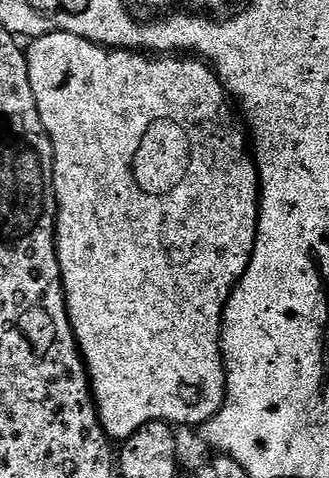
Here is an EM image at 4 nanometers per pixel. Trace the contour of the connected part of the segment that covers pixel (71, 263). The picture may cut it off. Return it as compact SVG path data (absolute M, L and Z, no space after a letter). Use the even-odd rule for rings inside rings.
M67 31L42 33L33 43L34 45L28 46L27 49L29 78L31 79L31 91L35 95L35 103L39 107L39 119L43 119L43 127L53 144L53 194L57 200L57 258L61 268L61 282L65 288L65 306L69 312L69 322L77 340L77 348L81 351L81 360L85 362L85 372L89 374L89 388L93 390L93 401L97 405L97 418L101 420L105 434L117 443L124 443L128 437L135 435L135 431L139 431L139 427L152 421L168 421L174 427L180 427L180 425L200 427L213 418L221 410L221 404L225 402L225 360L221 358L221 318L225 316L225 305L229 302L229 294L237 285L238 277L243 275L243 271L247 271L247 267L251 263L251 255L257 238L261 191L257 184L257 162L253 159L246 130L231 104L229 94L225 92L224 85L204 60L194 59L189 55L145 56L140 52L128 49L106 49L103 45L96 45L79 35L71 35Z

